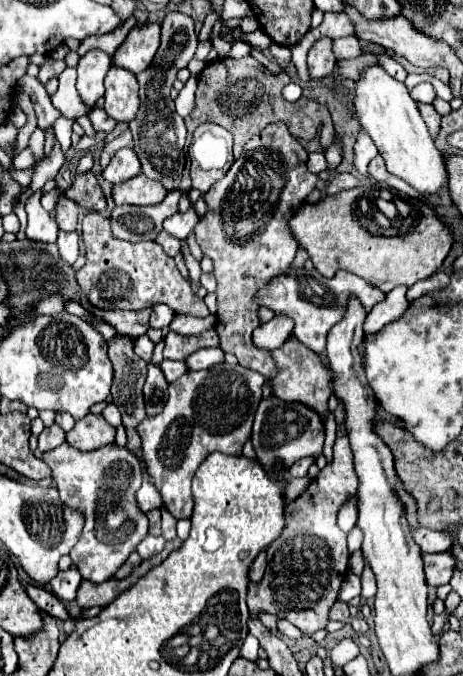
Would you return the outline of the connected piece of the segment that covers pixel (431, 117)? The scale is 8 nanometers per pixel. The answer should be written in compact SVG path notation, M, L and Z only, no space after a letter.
M418 103L418 109L420 109L420 113L422 113L422 117L424 117L424 121L426 121L428 129L430 129L430 135L436 139L436 135L440 133L440 119L442 117L438 115L438 111L432 105Z

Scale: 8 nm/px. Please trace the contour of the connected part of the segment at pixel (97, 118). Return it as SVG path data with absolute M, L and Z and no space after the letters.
M94 107L92 111L90 111L90 121L92 121L92 125L94 125L94 131L104 131L104 133L110 133L114 127L116 127L116 123L114 123L114 119L110 119L100 107Z

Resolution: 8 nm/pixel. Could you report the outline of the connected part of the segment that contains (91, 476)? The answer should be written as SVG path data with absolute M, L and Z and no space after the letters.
M62 443L44 453L44 461L52 469L52 479L60 491L60 499L86 515L84 531L70 551L74 567L92 583L108 581L148 535L148 519L134 499L134 493L142 485L142 467L138 457L126 447L120 449L116 445L84 453Z

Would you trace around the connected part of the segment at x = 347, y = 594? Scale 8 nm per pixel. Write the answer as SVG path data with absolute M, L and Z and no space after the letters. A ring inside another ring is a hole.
M348 573L342 587L340 587L340 593L338 593L338 601L344 601L348 603L350 599L358 597L360 595L360 577L356 577L354 573Z

